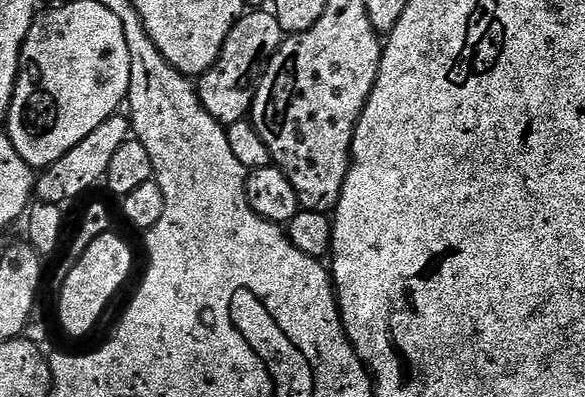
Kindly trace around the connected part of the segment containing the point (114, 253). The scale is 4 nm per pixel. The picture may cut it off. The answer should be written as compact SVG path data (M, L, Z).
M110 231L99 235L87 251L83 251L83 259L75 263L68 270L65 282L61 285L61 294L57 297L57 317L61 320L61 329L69 337L85 337L101 321L101 316L105 313L105 308L113 301L113 296L125 285L125 280L129 277L129 272L133 269L133 253L129 250L129 245L121 237L116 237L116 232Z

